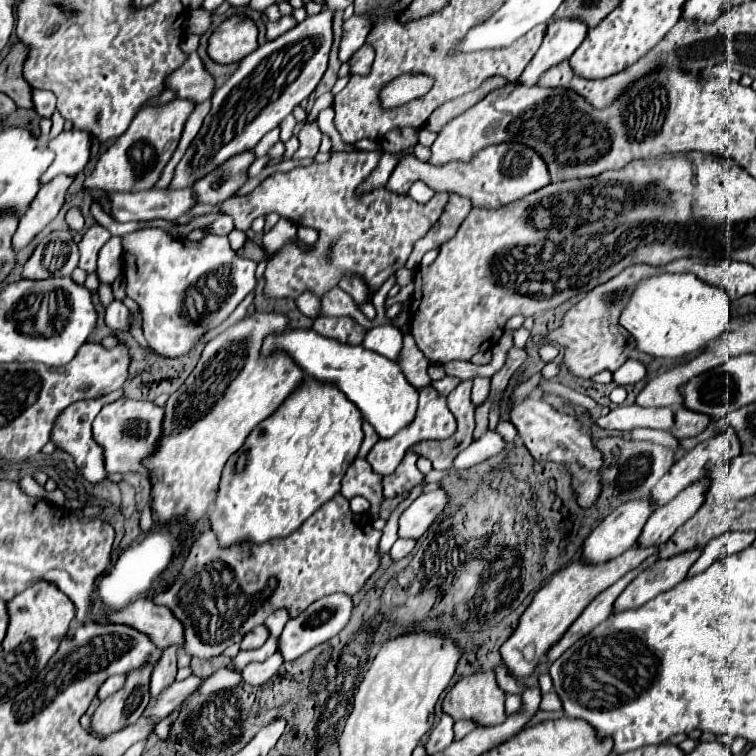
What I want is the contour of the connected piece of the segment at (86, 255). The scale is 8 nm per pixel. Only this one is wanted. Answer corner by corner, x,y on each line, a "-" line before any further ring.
92,225
92,227
84,233
82,241
78,243
78,247
80,247
80,263
78,263
78,267
84,269
86,273
96,271
98,251
100,251
100,247
102,247
110,237
112,237
112,235
110,235
108,229
104,229
102,225

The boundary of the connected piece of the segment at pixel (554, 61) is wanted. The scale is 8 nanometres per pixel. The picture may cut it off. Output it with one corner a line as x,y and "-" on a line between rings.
556,19
554,23
550,23
542,45
538,47
536,55
524,69
518,83
536,85
538,77
546,69
558,65
578,49
578,45
586,37
586,31
588,27
584,25
584,21
578,21
578,19

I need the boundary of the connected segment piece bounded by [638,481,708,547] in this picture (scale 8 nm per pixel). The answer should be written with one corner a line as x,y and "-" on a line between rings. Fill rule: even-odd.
696,481
696,485
690,485
690,489
684,489
674,501
668,501
662,507
656,507
656,511
650,515
650,519
644,525
644,531
640,535
640,545
664,545
678,527
684,525
704,503
704,495
708,491
706,481

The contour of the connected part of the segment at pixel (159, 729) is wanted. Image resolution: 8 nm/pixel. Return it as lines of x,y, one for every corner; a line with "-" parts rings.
180,707
178,709
174,709
174,713
170,713
168,717
164,717
162,721
158,721
156,723
156,727
154,727
154,733
164,741
168,735
170,735
170,727
172,727
172,721
178,717
178,713
180,713

